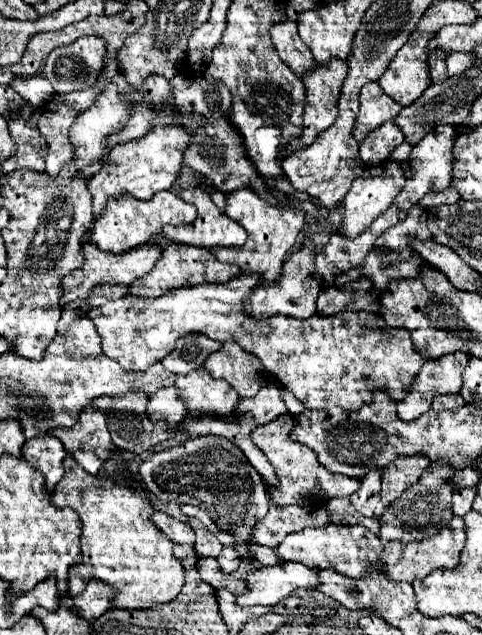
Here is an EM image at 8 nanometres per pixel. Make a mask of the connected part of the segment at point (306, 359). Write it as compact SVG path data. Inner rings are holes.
M245 275L225 285L207 283L207 285L169 291L159 299L125 295L117 301L93 307L87 313L87 317L97 327L103 353L109 359L115 359L125 371L145 371L149 365L169 355L179 337L197 331L205 333L213 341L239 343L245 351L255 355L267 367L267 371L273 373L287 387L287 391L291 391L309 409L329 409L337 405L345 411L359 411L365 403L373 403L373 391L385 391L393 401L405 399L405 395L411 391L413 379L419 375L419 369L427 361L427 357L413 347L411 335L405 329L389 329L381 315L367 311L351 311L351 319L343 321L337 321L341 313L333 317L315 313L313 317L299 321L285 317L273 317L271 321L257 321L245 315L245 309L241 307L241 303L245 303L245 295L249 295L249 291L253 291L255 287L257 287L257 275Z

